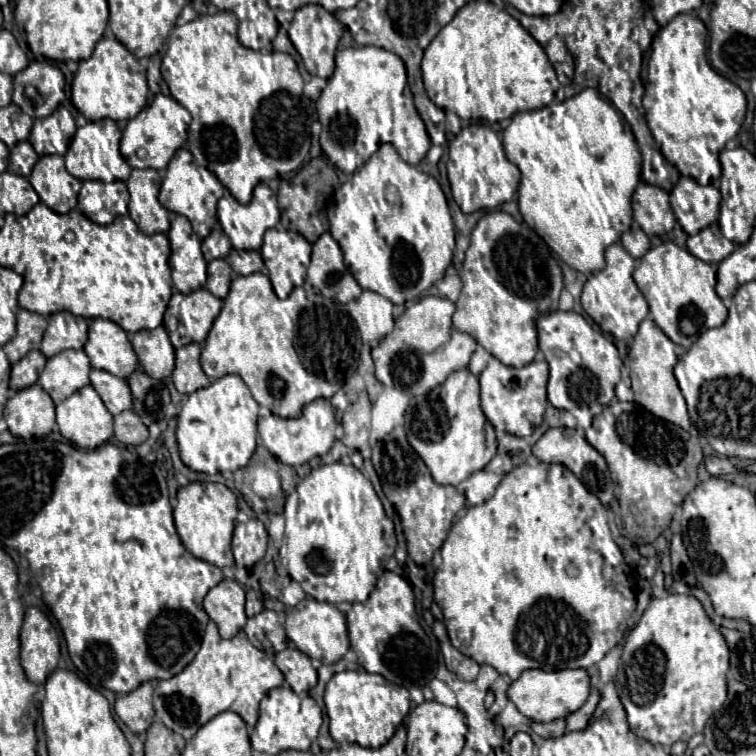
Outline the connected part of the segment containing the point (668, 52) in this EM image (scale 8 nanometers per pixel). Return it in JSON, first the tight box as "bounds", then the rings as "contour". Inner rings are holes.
{"bounds":[641,13,747,185],"contour":[[[695,13],[677,15],[659,29],[651,43],[651,53],[643,54],[641,67],[641,79],[647,85],[643,109],[655,145],[683,177],[691,177],[703,185],[711,185],[721,177],[719,151],[739,133],[747,111],[743,91],[709,65],[707,34],[703,21]]]}

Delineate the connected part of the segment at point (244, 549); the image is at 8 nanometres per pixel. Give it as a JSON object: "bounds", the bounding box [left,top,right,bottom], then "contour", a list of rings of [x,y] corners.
{"bounds":[233,519,267,567],"contour":[[[251,519],[249,523],[235,523],[233,533],[233,555],[237,565],[253,567],[263,559],[267,549],[267,531],[261,521]]]}

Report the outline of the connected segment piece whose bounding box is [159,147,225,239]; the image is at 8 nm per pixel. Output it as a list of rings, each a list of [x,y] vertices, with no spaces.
[[[181,147],[175,153],[175,157],[171,159],[169,167],[167,167],[167,175],[165,175],[163,185],[161,185],[159,201],[169,211],[179,213],[179,215],[185,215],[191,221],[193,231],[199,237],[205,239],[209,235],[209,231],[213,229],[215,221],[217,221],[217,199],[221,199],[223,193],[225,193],[225,187],[219,183],[219,179],[217,179],[215,174],[211,173],[205,167],[195,165],[193,155],[185,147]]]

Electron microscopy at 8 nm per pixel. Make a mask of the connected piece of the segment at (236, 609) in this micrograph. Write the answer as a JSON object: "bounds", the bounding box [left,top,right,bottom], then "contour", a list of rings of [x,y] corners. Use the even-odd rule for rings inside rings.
{"bounds":[203,579,245,639],"contour":[[[223,579],[219,585],[215,585],[207,593],[203,607],[217,623],[223,639],[235,637],[245,627],[245,589],[237,581]]]}

